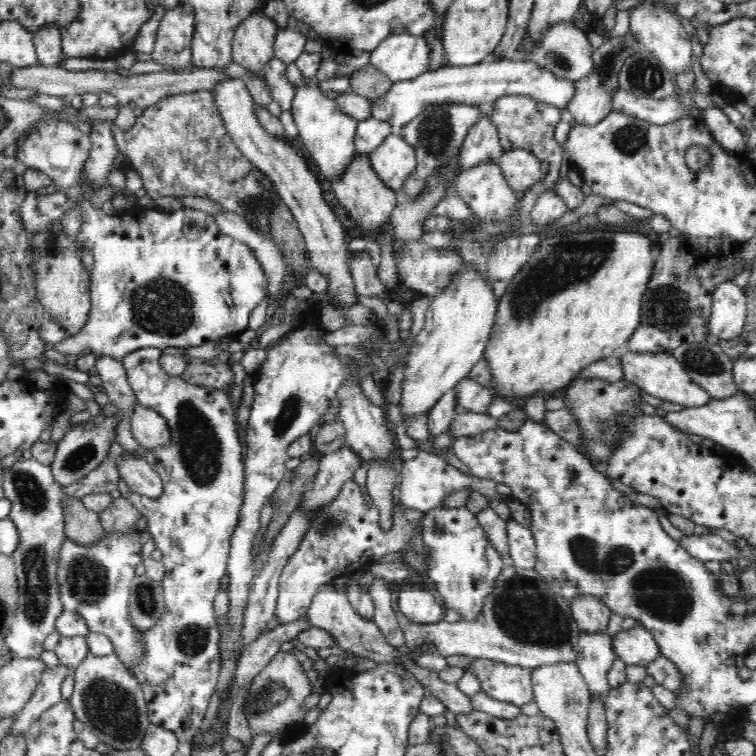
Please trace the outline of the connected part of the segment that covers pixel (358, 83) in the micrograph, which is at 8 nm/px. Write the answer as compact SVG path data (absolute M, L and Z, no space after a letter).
M370 64L350 75L349 81L352 93L370 99L372 102L380 99L394 84L384 72Z

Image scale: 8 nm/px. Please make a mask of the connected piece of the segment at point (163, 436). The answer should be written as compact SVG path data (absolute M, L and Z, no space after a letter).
M137 404L130 424L133 437L145 450L166 447L172 442L168 421L156 409Z

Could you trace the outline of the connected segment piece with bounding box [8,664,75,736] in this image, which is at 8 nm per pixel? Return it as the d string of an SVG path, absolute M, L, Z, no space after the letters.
M57 665L52 668L46 667L38 684L35 695L24 705L24 708L16 715L13 724L8 730L12 735L26 736L27 730L32 723L54 703L63 701L61 687L63 681L73 675L75 669L66 665Z

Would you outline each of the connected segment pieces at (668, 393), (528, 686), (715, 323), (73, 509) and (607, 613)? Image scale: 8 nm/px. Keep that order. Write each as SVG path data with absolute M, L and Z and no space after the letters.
M626 352L621 358L623 378L640 387L644 392L675 402L686 407L699 407L707 405L712 400L711 396L698 383L694 382L684 370L684 367L667 352L664 353L632 353Z
M475 659L463 668L478 677L482 692L491 698L519 707L533 700L532 669L490 659Z
M718 284L712 296L709 333L721 340L740 336L747 323L747 295L736 284Z
M66 497L62 506L67 539L80 543L81 546L94 546L94 543L106 538L99 513L88 509L79 498Z
M578 597L570 602L572 618L582 633L606 633L613 614L599 597Z

